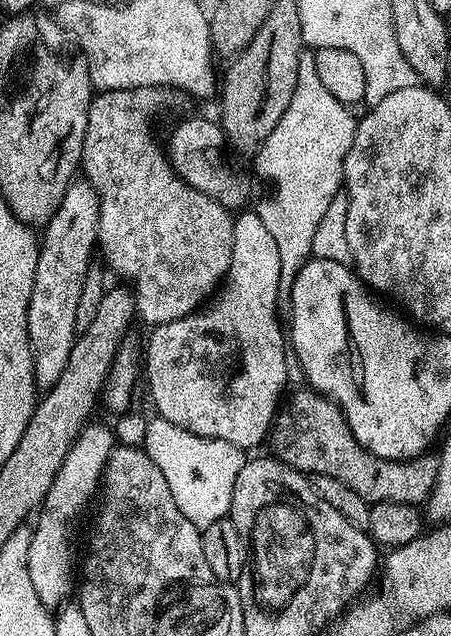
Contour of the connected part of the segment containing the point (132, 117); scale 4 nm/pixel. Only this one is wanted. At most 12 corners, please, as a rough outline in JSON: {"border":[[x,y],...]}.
{"border":[[159,87],[93,95],[96,235],[148,326],[219,289],[233,213],[152,137]]}

